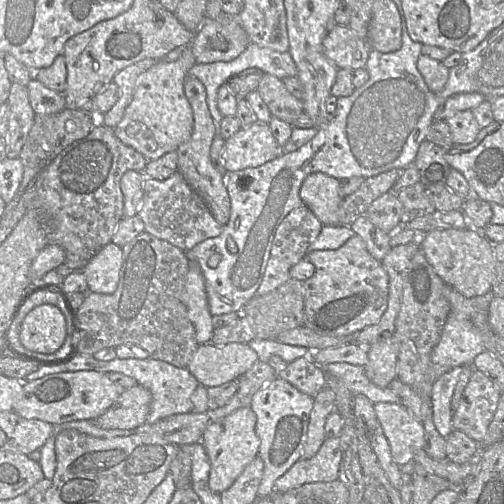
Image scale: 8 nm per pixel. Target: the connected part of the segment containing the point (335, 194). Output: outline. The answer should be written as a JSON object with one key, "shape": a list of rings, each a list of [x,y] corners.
{"shape":[[[321,172],[309,174],[300,188],[300,198],[323,225],[337,225],[338,210],[343,201],[340,195],[341,181]]]}

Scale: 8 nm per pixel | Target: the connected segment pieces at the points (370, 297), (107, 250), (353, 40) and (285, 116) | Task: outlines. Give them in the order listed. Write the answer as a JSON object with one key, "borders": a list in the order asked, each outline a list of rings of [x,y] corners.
{"borders":[[[[355,234],[335,250],[314,250],[307,259],[315,266],[313,276],[303,281],[304,326],[324,336],[354,336],[367,326],[379,322],[387,309],[389,277],[382,261],[375,259],[368,251],[363,239]]],[[[113,242],[105,245],[81,270],[86,278],[88,291],[114,293],[119,282],[122,261],[122,247]]],[[[336,24],[323,39],[326,57],[338,68],[353,71],[366,68],[372,50],[367,40],[359,38],[348,26]]],[[[264,73],[257,90],[273,117],[293,125],[304,112],[302,100],[293,96],[282,79],[274,75]]]]}

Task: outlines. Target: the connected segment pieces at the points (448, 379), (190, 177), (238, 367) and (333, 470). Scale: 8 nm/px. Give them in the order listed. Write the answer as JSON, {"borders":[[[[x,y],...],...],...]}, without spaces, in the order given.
{"borders":[[[[452,367],[441,375],[432,389],[432,415],[438,432],[445,438],[452,432],[452,397],[459,380],[462,367]]],[[[188,74],[184,78],[184,93],[193,112],[193,132],[189,140],[176,150],[178,155],[177,171],[202,198],[216,221],[225,226],[230,217],[230,198],[226,188],[225,175],[213,166],[210,159],[210,147],[215,137],[215,124],[207,105],[206,90],[201,81]]],[[[245,343],[199,345],[187,365],[189,372],[206,388],[241,377],[258,361],[257,353]]],[[[340,437],[325,438],[319,451],[309,459],[299,459],[274,483],[274,491],[285,493],[301,485],[339,479]]]]}

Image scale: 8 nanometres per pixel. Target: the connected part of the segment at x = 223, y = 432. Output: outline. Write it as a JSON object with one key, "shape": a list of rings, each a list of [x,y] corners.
{"shape":[[[243,407],[205,429],[201,442],[210,460],[209,487],[213,492],[221,494],[229,489],[245,467],[258,456],[260,440],[255,425],[253,410]]]}

